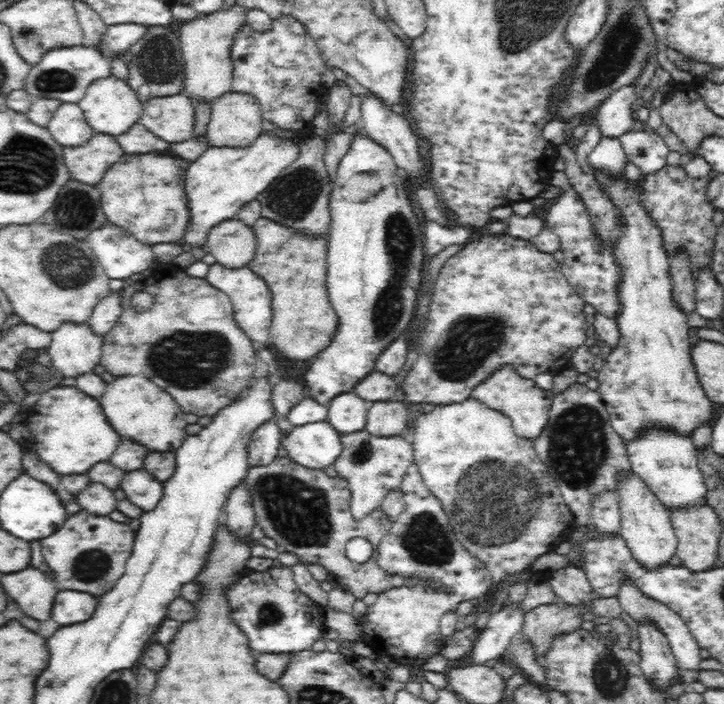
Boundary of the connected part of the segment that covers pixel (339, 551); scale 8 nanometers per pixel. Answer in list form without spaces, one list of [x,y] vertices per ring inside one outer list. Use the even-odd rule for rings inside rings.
[[[286,456],[276,457],[266,466],[251,466],[244,484],[256,513],[255,524],[261,526],[264,536],[274,538],[286,552],[298,555],[306,566],[322,565],[336,576],[338,586],[348,590],[356,599],[363,599],[370,593],[379,595],[390,589],[418,584],[431,584],[438,588],[436,583],[420,583],[380,569],[378,549],[390,530],[392,520],[380,508],[368,514],[362,522],[353,520],[349,512],[349,488],[340,477],[330,477],[322,469],[295,464]],[[356,537],[365,538],[374,547],[374,554],[365,563],[350,560],[344,551],[346,542]]]

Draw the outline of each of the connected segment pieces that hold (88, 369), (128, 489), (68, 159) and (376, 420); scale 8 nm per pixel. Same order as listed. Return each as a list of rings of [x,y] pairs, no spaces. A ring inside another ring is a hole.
[[[88,322],[84,324],[64,323],[51,333],[48,358],[60,374],[65,377],[78,377],[92,373],[100,365],[102,335],[96,335]]]
[[[142,467],[135,471],[125,471],[120,487],[126,499],[142,512],[154,510],[163,494],[163,483]]]
[[[94,135],[78,149],[64,149],[63,160],[72,180],[96,184],[112,166],[118,165],[123,150],[115,137]]]
[[[400,401],[374,402],[368,409],[365,430],[373,435],[399,435],[410,418],[408,408]]]

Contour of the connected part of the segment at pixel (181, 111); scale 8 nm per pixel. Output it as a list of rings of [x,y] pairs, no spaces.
[[[183,92],[150,98],[142,107],[139,122],[153,136],[171,144],[193,137],[196,106]]]

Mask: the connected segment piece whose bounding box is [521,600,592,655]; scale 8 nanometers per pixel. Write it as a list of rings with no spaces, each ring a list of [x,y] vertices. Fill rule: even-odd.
[[[556,600],[553,604],[538,606],[524,616],[521,634],[535,644],[539,654],[548,653],[554,639],[579,627],[585,613],[591,612],[592,604],[570,606]]]

